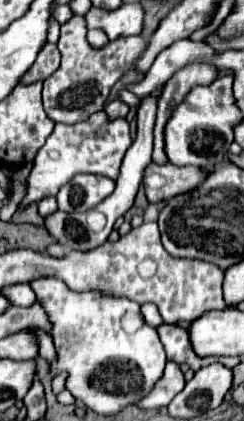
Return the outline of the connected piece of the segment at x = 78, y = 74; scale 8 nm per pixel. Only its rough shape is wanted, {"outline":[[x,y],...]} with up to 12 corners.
{"outline":[[85,16],[61,26],[59,70],[43,82],[57,124],[105,108],[143,54],[141,36],[93,50]]}

